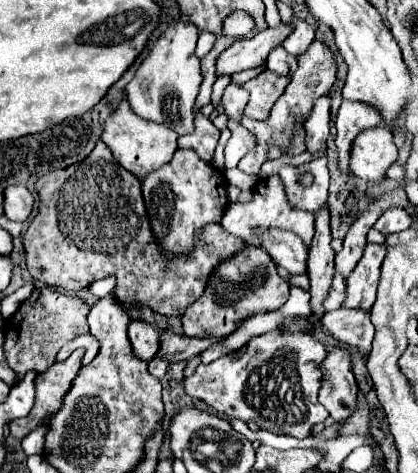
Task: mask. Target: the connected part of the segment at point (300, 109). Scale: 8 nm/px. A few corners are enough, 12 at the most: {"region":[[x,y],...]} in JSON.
{"region":[[314,39],[268,121],[240,123],[258,147],[238,169],[260,169],[270,143],[286,151],[290,125],[336,83],[336,59]]}

